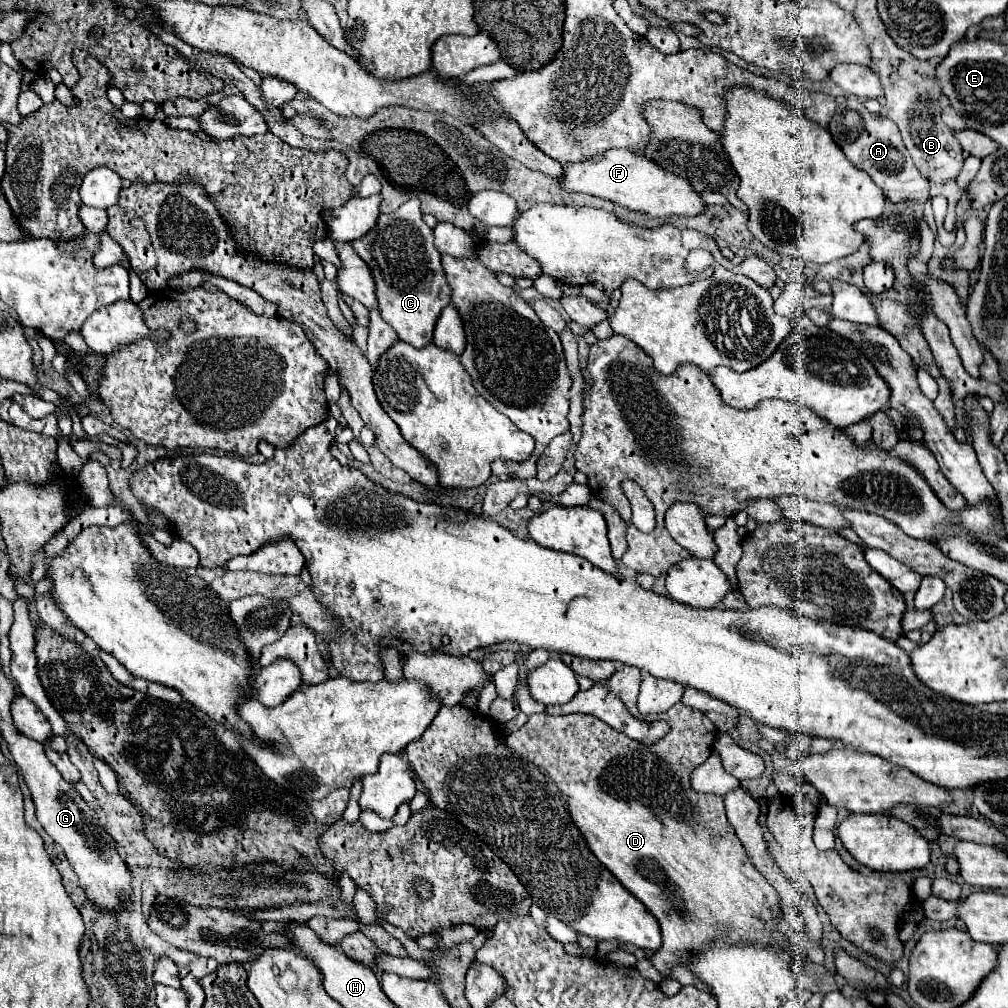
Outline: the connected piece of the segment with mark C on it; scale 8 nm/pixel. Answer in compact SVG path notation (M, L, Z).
M419 199L405 201L391 215L381 215L375 229L351 245L371 267L383 321L397 331L401 341L417 349L429 345L443 307L451 303L451 287L441 267L441 253L433 247L433 231L421 219Z

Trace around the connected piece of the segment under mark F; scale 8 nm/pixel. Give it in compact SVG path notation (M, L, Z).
M611 149L593 161L585 159L581 163L565 165L565 173L561 179L565 189L575 193L587 193L601 199L611 199L623 207L643 211L653 217L669 217L669 215L699 215L707 209L701 193L697 193L691 181L659 167L655 161L645 155L637 155L627 149Z

